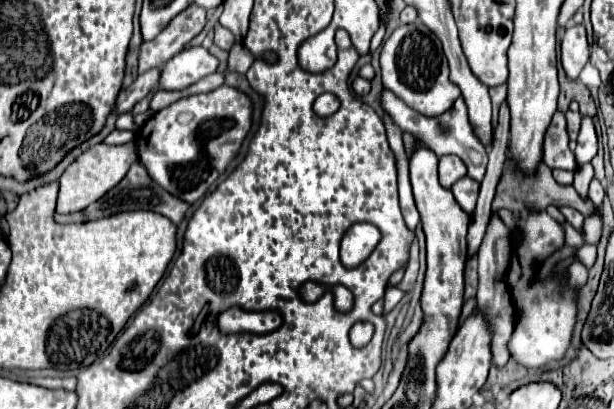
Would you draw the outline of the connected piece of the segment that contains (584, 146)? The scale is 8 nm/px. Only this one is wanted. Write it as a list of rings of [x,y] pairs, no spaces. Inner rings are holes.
[[[583,115],[579,137],[577,137],[575,157],[577,157],[577,163],[583,165],[583,163],[589,163],[595,155],[597,155],[597,133],[595,133],[595,125],[593,125],[591,117]]]

